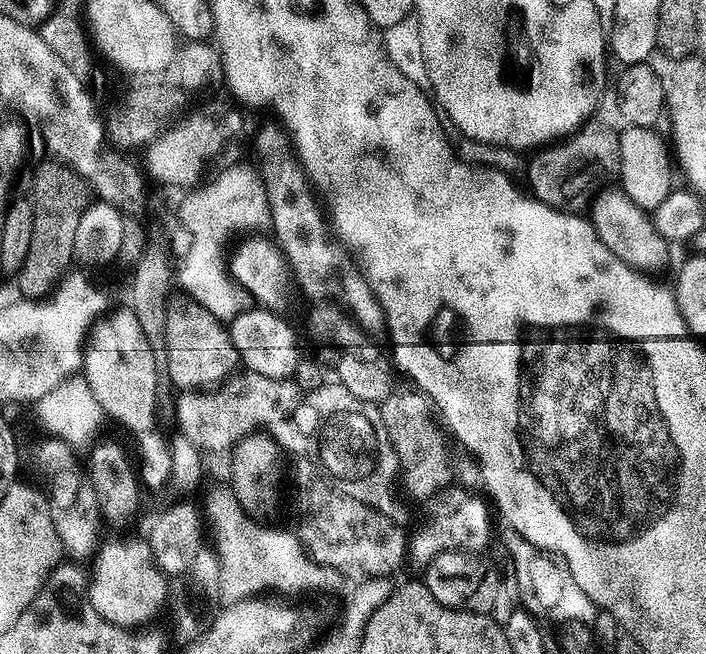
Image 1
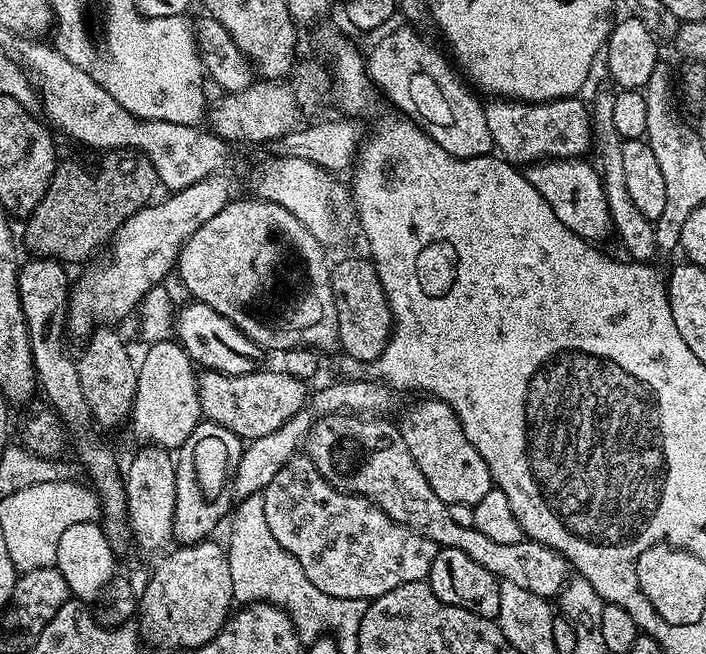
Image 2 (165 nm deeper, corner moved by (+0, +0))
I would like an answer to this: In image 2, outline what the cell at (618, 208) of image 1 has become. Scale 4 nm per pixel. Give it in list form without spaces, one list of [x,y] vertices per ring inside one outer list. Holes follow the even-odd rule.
[[[545,158],[539,162],[533,162],[527,165],[526,175],[530,186],[546,198],[550,210],[574,234],[589,242],[600,242],[604,240],[613,231],[612,215],[606,202],[604,193],[604,181],[601,173],[595,167],[592,168],[580,158],[570,160],[558,160],[555,158]]]

